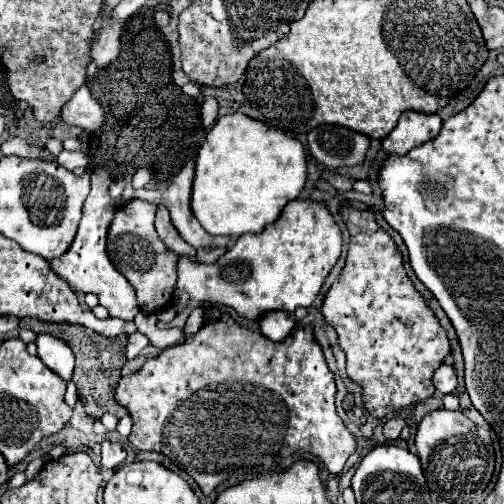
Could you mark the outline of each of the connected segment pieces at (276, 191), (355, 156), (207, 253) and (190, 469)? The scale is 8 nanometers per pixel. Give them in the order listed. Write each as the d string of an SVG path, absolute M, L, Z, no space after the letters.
M241 112L221 116L197 152L191 210L213 236L259 234L279 220L287 202L297 200L307 182L307 158L299 140L271 130Z
M323 124L313 128L307 136L311 156L327 168L363 164L369 150L369 138L345 126Z
M199 248L197 250L197 258L199 262L205 262L205 264L211 264L215 262L227 248Z
M223 314L217 322L205 324L193 338L187 338L181 346L165 348L157 358L147 360L137 372L133 372L127 378L119 380L115 400L121 406L125 406L129 410L131 418L133 418L133 430L129 434L129 442L135 448L139 448L139 450L155 450L155 452L165 454L169 460L173 460L179 468L183 468L201 486L203 494L211 494L223 480L233 478L233 482L241 482L245 478L267 476L267 474L277 472L277 466L281 466L281 462L285 460L287 450L291 450L291 452L311 452L325 464L325 470L329 474L339 474L343 470L347 458L355 452L357 440L347 430L347 426L343 424L343 420L339 418L339 414L335 410L335 394L337 394L335 378L333 378L331 370L327 368L321 346L313 340L313 330L311 328L301 328L293 336L289 336L287 340L273 342L273 340L265 338L259 332L251 332L251 330L241 328L229 314Z

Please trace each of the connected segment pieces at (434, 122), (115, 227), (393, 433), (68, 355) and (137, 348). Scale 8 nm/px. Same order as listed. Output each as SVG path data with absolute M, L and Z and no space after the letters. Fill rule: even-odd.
M405 112L399 118L399 124L393 128L393 132L383 138L381 148L385 154L405 156L409 150L435 138L439 130L441 118L437 114L425 116L421 112Z
M133 200L121 206L109 228L107 252L117 270L131 282L137 292L137 302L143 312L157 312L173 304L173 290L177 282L177 260L179 256L171 252L155 232L155 212L157 206L147 200Z
M391 418L391 420L387 420L385 422L385 426L383 426L383 436L387 438L387 440L397 440L399 438L399 432L403 430L403 426L407 426L407 420L403 420L403 418Z
M39 334L37 340L37 356L55 372L59 374L63 380L71 380L73 378L73 366L75 366L75 356L71 352L71 348L51 336L51 334Z
M139 332L131 334L129 340L127 340L127 346L125 346L125 358L135 360L145 346L149 346L149 340L143 334L139 334Z

